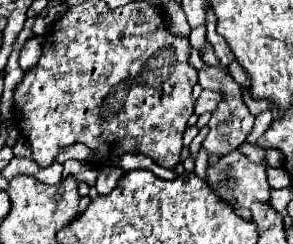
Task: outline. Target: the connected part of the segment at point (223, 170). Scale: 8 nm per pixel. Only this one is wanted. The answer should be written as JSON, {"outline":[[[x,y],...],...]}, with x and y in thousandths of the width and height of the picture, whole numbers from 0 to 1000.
{"outline":[[[816,611],[788,619],[782,635],[747,643],[747,660],[741,660],[734,676],[713,676],[700,742],[706,742],[713,775],[720,775],[754,824],[782,832],[795,857],[816,857],[816,848],[850,857],[857,832],[870,832],[870,824],[925,840],[925,766],[918,766],[918,750],[911,750],[904,684],[857,668]]]}

